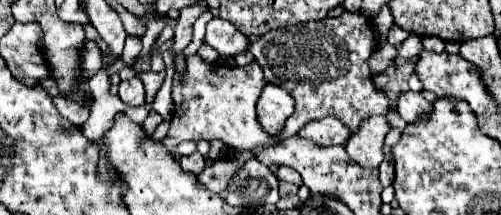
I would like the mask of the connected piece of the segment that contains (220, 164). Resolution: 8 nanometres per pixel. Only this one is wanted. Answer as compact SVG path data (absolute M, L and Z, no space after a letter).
M216 160L210 166L204 168L202 174L198 174L198 182L216 194L224 194L224 190L228 188L228 178L232 178L232 170L236 170L236 166L240 166L240 162L224 162L224 160Z

